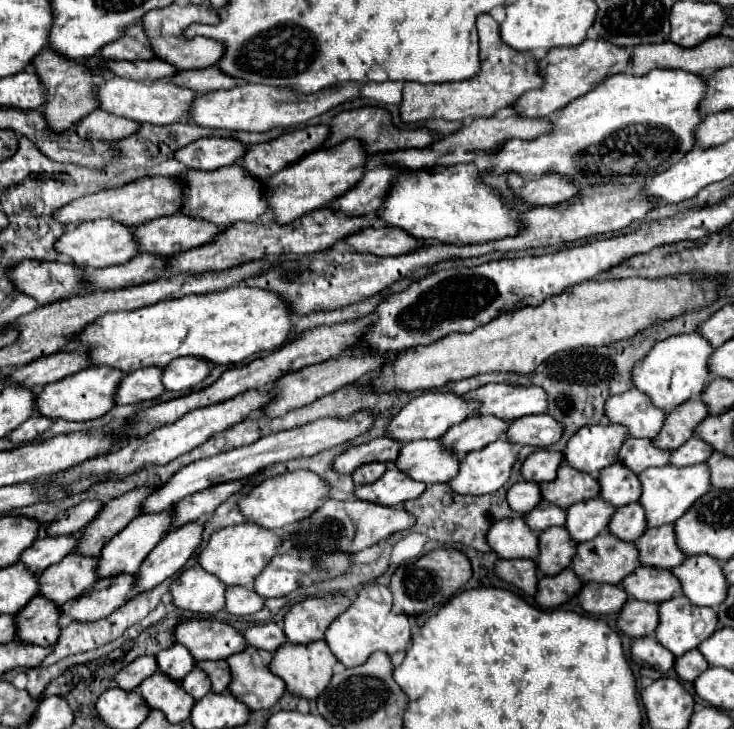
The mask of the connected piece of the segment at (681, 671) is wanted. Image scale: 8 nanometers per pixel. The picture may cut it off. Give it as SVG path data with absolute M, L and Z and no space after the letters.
M690 650L684 656L676 658L676 662L674 662L674 670L676 670L678 678L684 682L694 682L706 668L708 668L708 664L698 650Z

